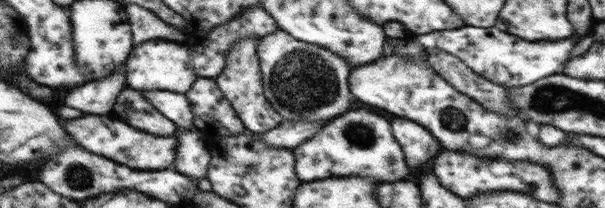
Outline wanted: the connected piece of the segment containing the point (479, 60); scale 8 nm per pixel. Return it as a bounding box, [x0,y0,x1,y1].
[415,25,578,86]

